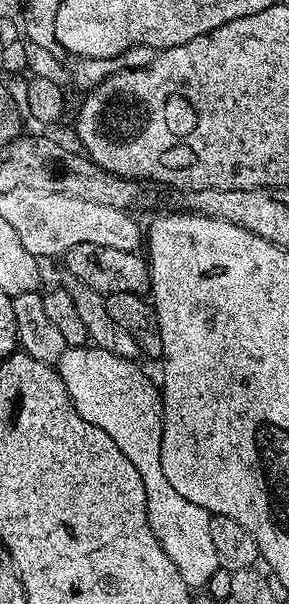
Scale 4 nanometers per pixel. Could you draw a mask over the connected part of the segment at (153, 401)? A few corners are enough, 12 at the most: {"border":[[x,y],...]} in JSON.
{"border":[[66,348],[79,416],[135,464],[147,520],[191,588],[219,570],[211,515],[163,476],[161,391],[132,358]]}

